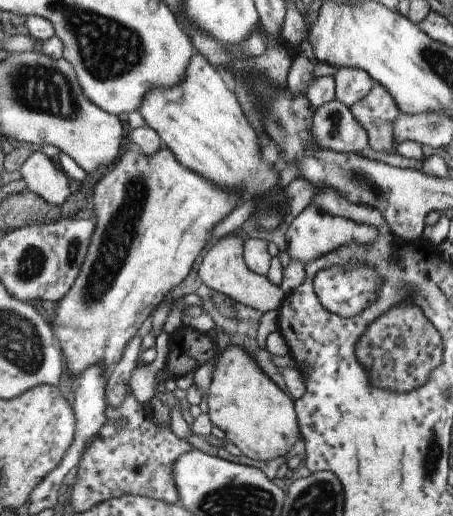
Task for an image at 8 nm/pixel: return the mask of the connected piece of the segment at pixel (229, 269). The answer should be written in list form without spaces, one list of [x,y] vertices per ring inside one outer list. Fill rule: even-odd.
[[[237,234],[220,237],[217,242],[206,250],[198,266],[197,275],[202,283],[208,288],[222,292],[235,300],[236,304],[243,304],[253,309],[261,310],[263,313],[268,310],[277,310],[284,297],[279,287],[273,285],[265,276],[252,272],[245,264],[242,256],[243,242]]]

